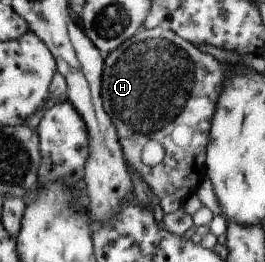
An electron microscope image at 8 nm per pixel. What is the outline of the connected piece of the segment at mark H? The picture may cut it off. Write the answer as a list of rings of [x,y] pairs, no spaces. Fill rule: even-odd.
[[[159,25],[150,29],[141,28],[103,57],[100,82],[103,110],[114,124],[126,168],[131,168],[145,182],[151,194],[157,197],[163,214],[179,209],[195,193],[205,175],[207,134],[228,66],[200,52],[171,28],[163,29]],[[149,140],[155,140],[163,146],[163,160],[155,166],[145,166],[141,162],[141,148]]]

